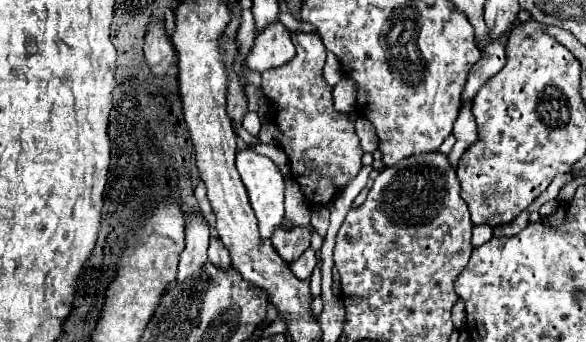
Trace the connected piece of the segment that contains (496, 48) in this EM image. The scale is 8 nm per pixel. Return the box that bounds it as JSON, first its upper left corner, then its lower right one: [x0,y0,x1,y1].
[462,33,508,103]

